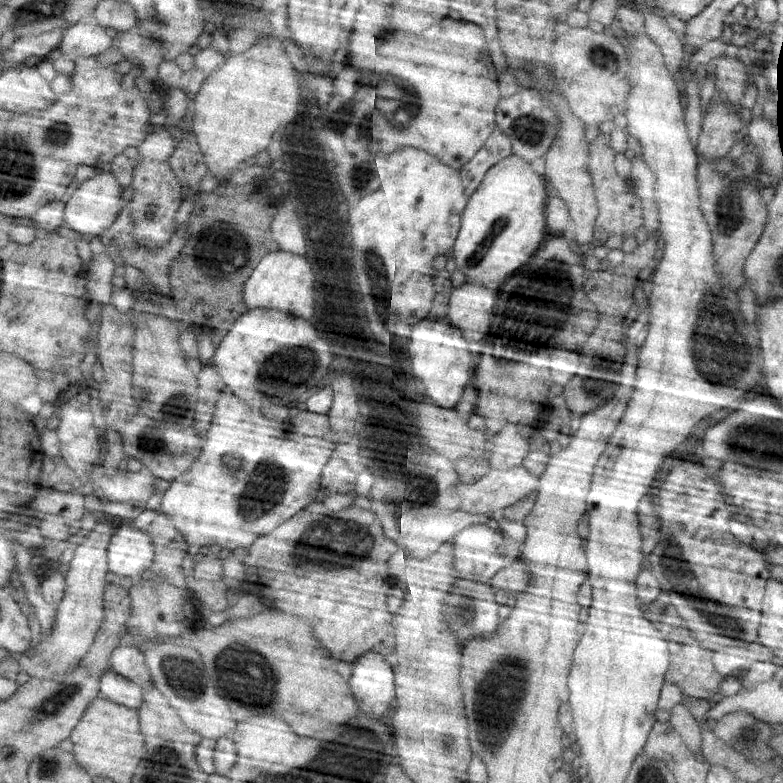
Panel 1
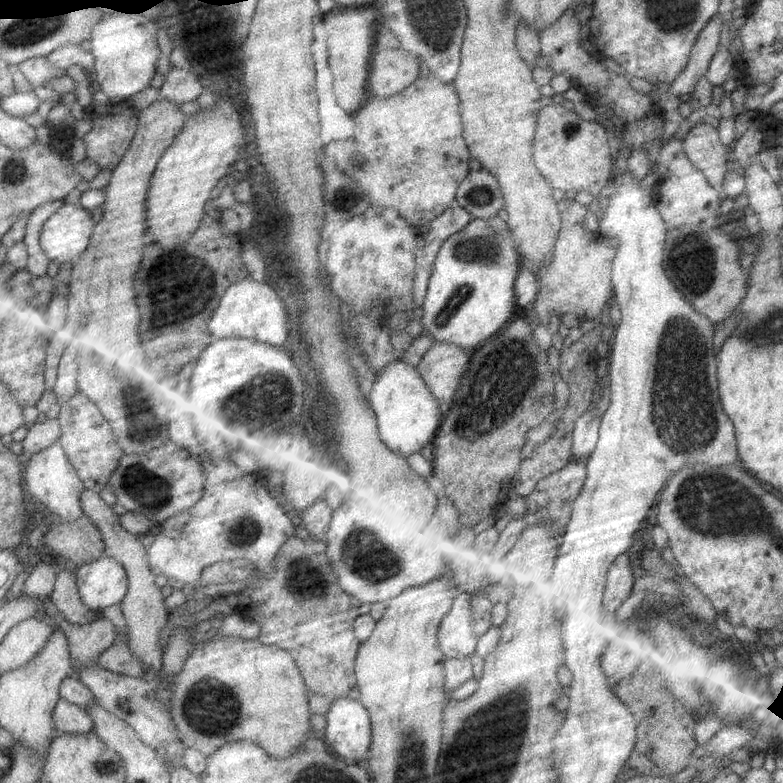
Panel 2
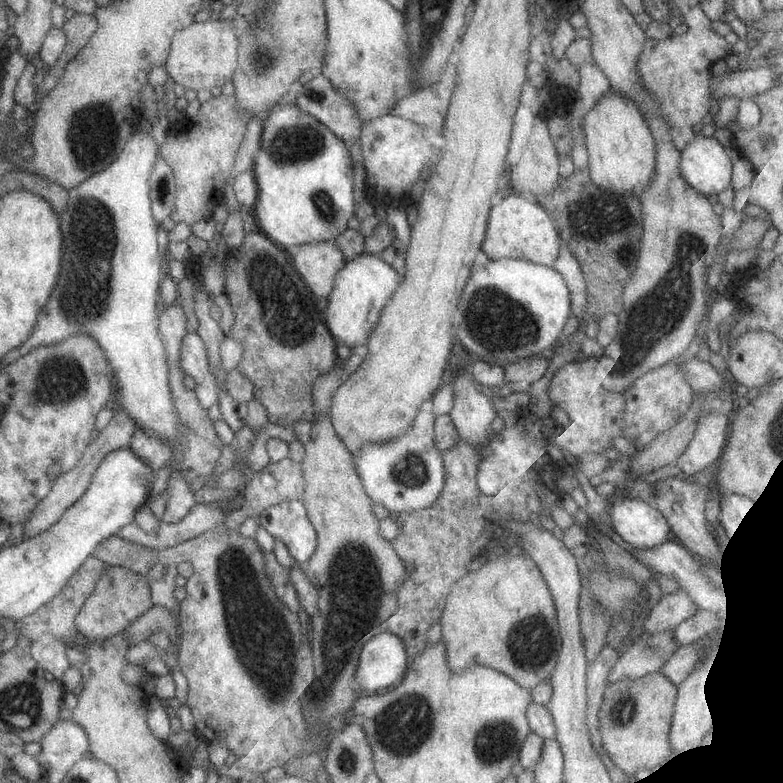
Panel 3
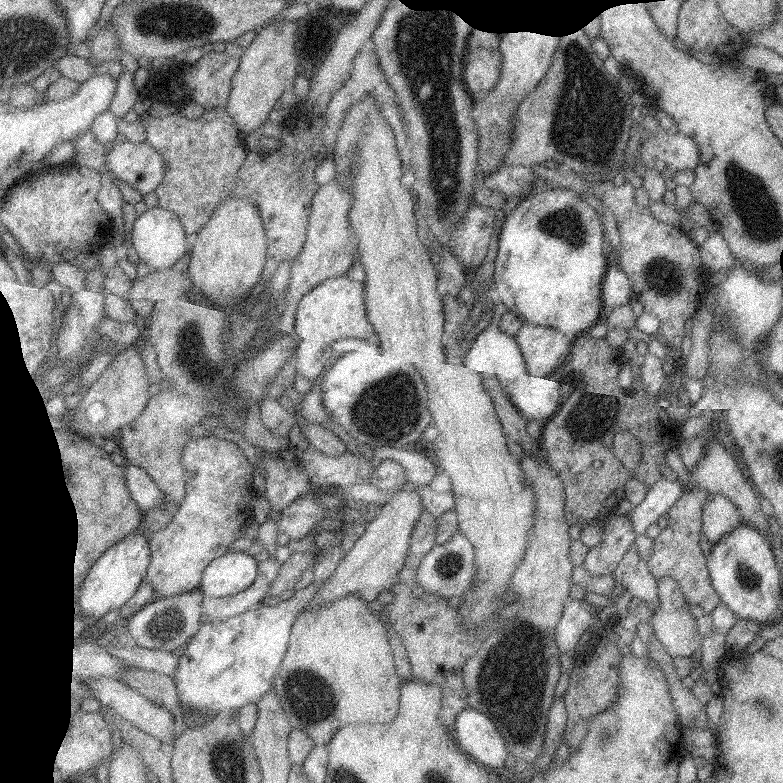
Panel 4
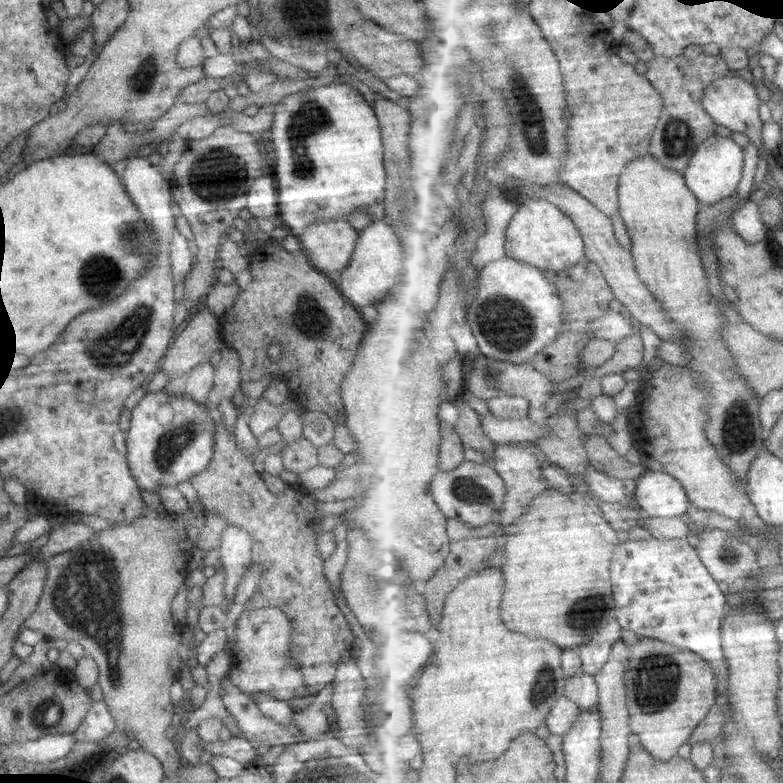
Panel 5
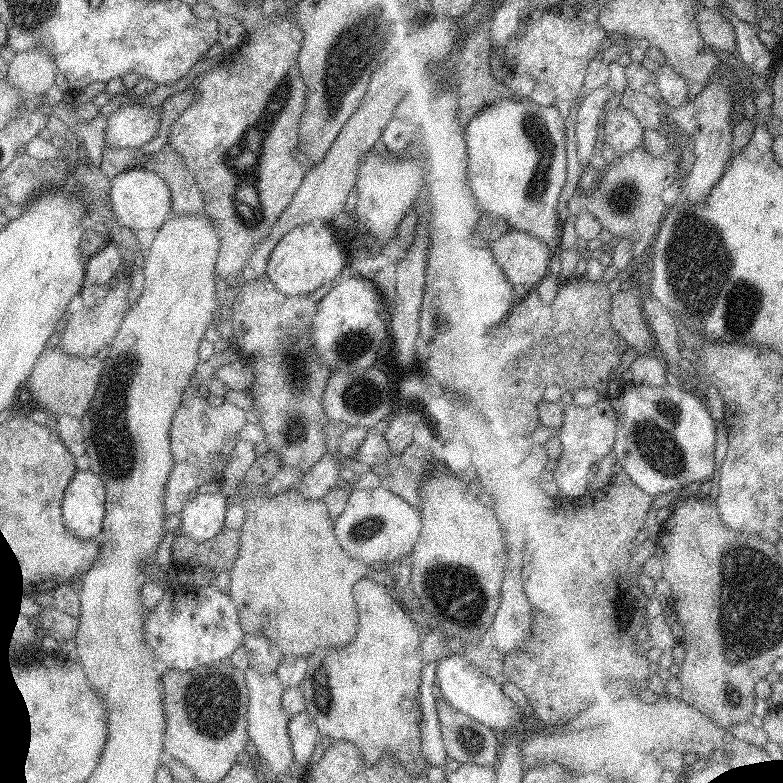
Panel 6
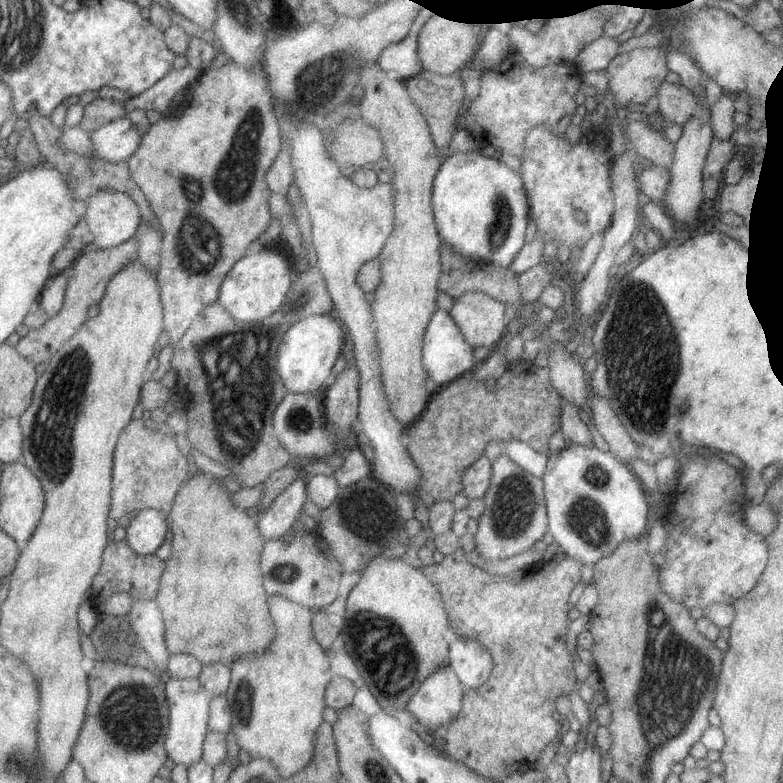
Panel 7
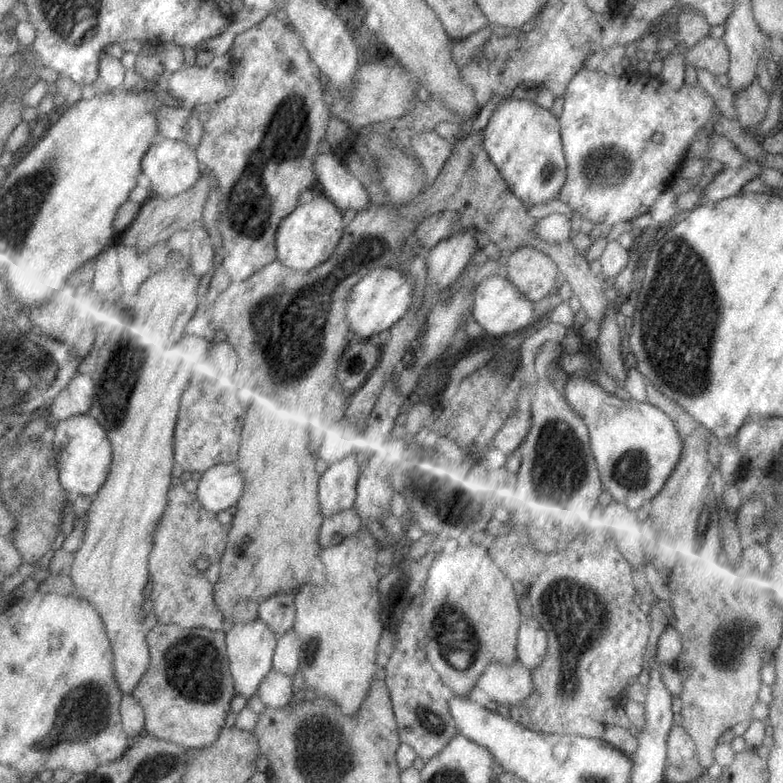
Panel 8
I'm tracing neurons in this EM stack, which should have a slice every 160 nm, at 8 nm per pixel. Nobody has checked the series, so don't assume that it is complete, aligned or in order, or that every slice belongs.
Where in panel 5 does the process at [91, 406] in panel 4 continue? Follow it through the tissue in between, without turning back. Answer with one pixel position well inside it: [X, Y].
[763, 302]

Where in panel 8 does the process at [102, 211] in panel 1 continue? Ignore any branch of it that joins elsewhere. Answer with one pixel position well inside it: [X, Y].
[173, 166]

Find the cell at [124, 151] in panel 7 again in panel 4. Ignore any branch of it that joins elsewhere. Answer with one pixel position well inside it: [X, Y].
[136, 163]

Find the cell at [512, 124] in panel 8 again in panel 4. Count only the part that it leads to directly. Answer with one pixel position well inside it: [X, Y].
[552, 254]

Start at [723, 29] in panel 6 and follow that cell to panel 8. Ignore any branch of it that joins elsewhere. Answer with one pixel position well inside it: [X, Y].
[710, 53]

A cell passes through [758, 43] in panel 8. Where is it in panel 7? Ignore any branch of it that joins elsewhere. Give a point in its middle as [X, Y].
[684, 195]

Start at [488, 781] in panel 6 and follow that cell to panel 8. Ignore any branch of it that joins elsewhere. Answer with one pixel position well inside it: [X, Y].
[452, 780]

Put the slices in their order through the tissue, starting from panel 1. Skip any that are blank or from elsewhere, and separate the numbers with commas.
1, 2, 3, 4, 5, 6, 7, 8

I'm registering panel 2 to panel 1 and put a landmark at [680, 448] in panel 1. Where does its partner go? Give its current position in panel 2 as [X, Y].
[642, 518]

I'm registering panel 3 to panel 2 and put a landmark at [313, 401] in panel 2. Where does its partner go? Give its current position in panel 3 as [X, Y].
[456, 319]

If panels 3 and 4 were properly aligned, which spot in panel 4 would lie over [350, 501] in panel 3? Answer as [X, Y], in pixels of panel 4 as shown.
[522, 594]

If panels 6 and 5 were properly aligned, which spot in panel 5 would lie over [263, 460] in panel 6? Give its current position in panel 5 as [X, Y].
[586, 432]

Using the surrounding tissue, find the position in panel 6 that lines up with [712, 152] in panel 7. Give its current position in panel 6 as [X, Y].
[745, 65]

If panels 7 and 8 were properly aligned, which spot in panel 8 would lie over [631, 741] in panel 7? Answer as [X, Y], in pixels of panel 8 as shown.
[687, 704]

